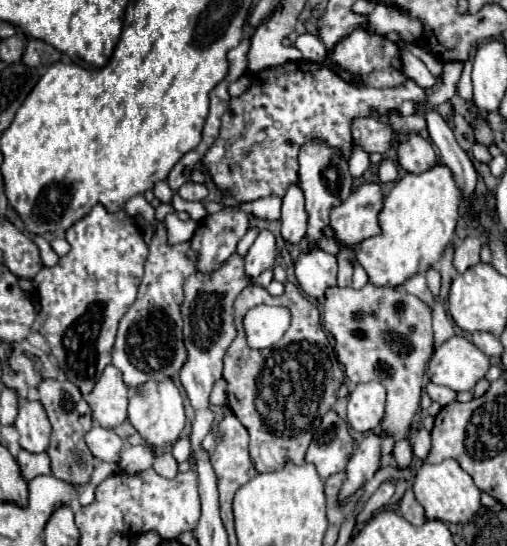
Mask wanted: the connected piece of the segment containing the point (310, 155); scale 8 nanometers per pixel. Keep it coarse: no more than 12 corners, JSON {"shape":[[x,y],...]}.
{"shape":[[307,141],[299,185],[317,247],[329,209],[351,193],[353,177],[339,149]]}

